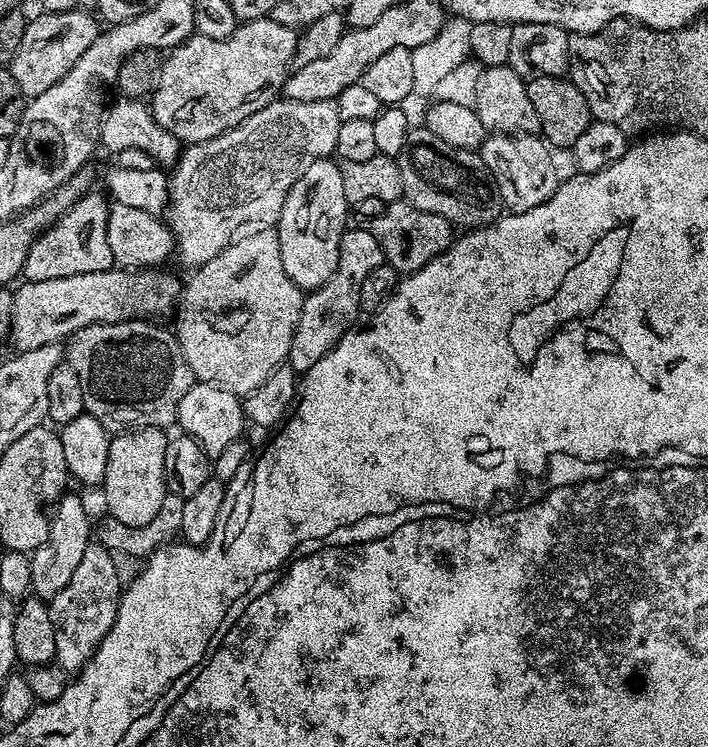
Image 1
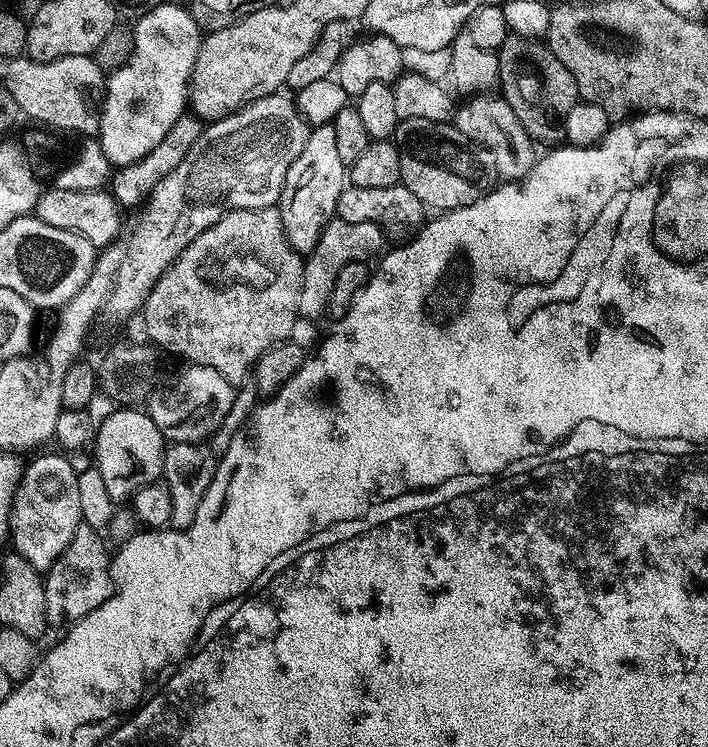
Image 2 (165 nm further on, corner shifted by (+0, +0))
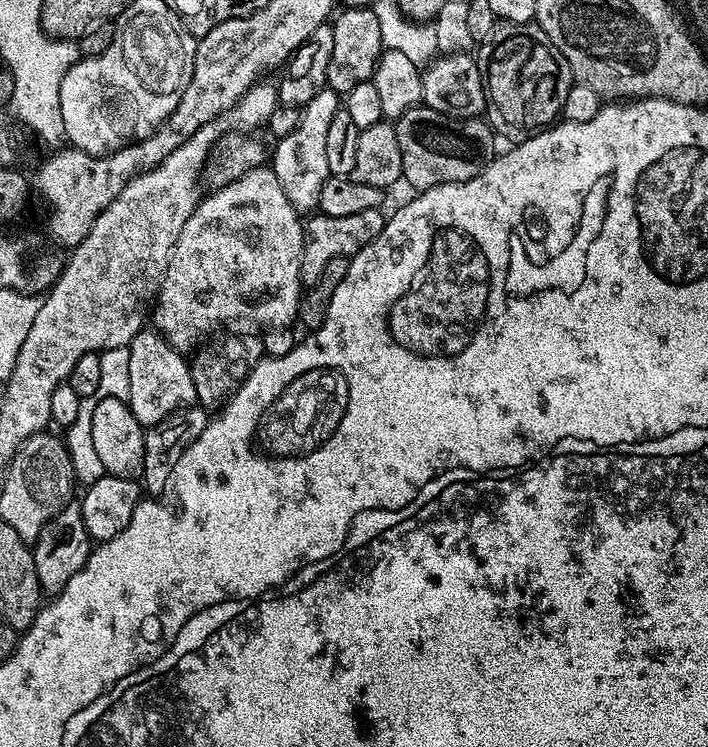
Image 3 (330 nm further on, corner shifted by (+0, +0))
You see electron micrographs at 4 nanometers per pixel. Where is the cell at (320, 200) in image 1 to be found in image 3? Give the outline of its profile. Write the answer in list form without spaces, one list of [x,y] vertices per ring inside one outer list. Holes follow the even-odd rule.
[[[325,86],[321,92],[314,94],[314,98],[310,98],[308,104],[303,105],[296,122],[296,129],[275,141],[276,153],[273,156],[271,153],[270,167],[297,213],[311,213],[318,205],[318,194],[324,181],[329,177],[326,166],[326,133],[330,121],[341,106],[341,93]]]

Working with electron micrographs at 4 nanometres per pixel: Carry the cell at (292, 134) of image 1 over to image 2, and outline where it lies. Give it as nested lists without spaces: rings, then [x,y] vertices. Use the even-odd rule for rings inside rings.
[[[277,94],[275,96],[267,96],[261,100],[255,100],[253,104],[244,105],[240,111],[234,114],[224,116],[221,120],[211,121],[201,131],[199,138],[194,142],[194,146],[190,146],[190,150],[186,156],[158,182],[155,190],[152,191],[152,195],[146,201],[146,207],[143,209],[145,212],[140,216],[140,225],[129,234],[128,241],[124,244],[124,253],[121,254],[120,265],[116,268],[116,281],[112,284],[113,290],[116,291],[116,305],[113,306],[112,313],[108,316],[110,323],[116,324],[119,320],[128,320],[135,312],[137,315],[143,309],[150,290],[154,290],[154,286],[162,278],[162,274],[180,257],[182,250],[186,250],[186,246],[190,246],[190,242],[194,242],[194,238],[198,238],[198,234],[202,234],[208,227],[214,226],[214,222],[218,222],[225,212],[231,212],[234,208],[270,208],[279,201],[280,191],[283,190],[284,183],[286,182],[286,174],[290,170],[294,158],[298,158],[298,154],[302,154],[302,146],[306,146],[310,131],[310,125],[304,119],[303,114],[297,110],[293,97],[291,95],[284,95]]]

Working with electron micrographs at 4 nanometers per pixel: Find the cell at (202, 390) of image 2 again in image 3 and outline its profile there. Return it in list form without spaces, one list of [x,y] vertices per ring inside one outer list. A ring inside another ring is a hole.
[[[142,330],[127,348],[130,350],[130,394],[126,403],[140,424],[161,424],[171,412],[197,403],[189,361],[167,344],[159,332]]]

